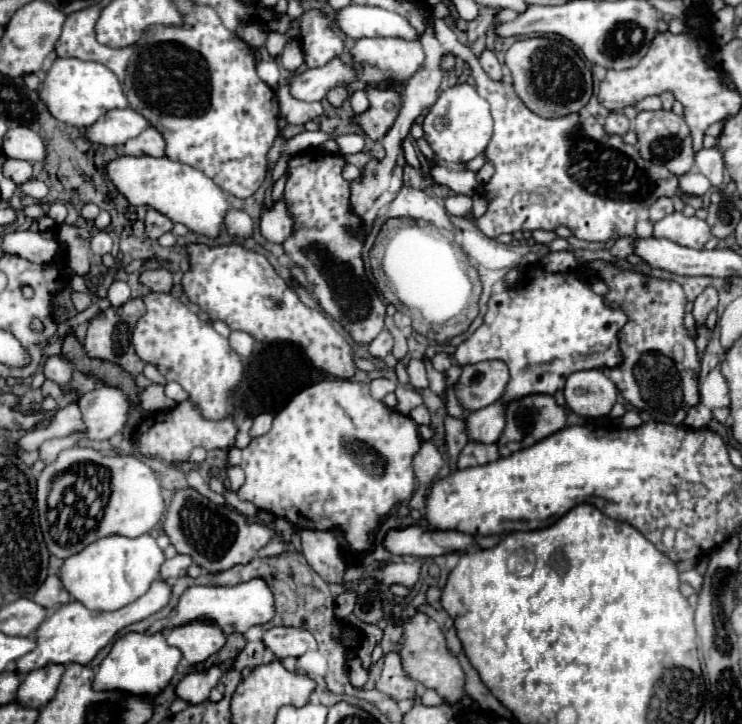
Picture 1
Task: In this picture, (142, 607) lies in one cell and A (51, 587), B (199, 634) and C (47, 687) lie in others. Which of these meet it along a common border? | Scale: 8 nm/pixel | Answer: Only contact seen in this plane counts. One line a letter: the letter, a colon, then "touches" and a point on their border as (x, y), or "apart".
A: touches (61, 603)
B: apart
C: touches (43, 666)

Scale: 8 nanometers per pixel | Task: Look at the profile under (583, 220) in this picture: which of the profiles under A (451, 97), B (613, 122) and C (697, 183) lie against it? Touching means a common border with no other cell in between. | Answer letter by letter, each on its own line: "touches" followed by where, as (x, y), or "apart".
A: touches (490, 113)
B: touches (610, 133)
C: touches (679, 184)

